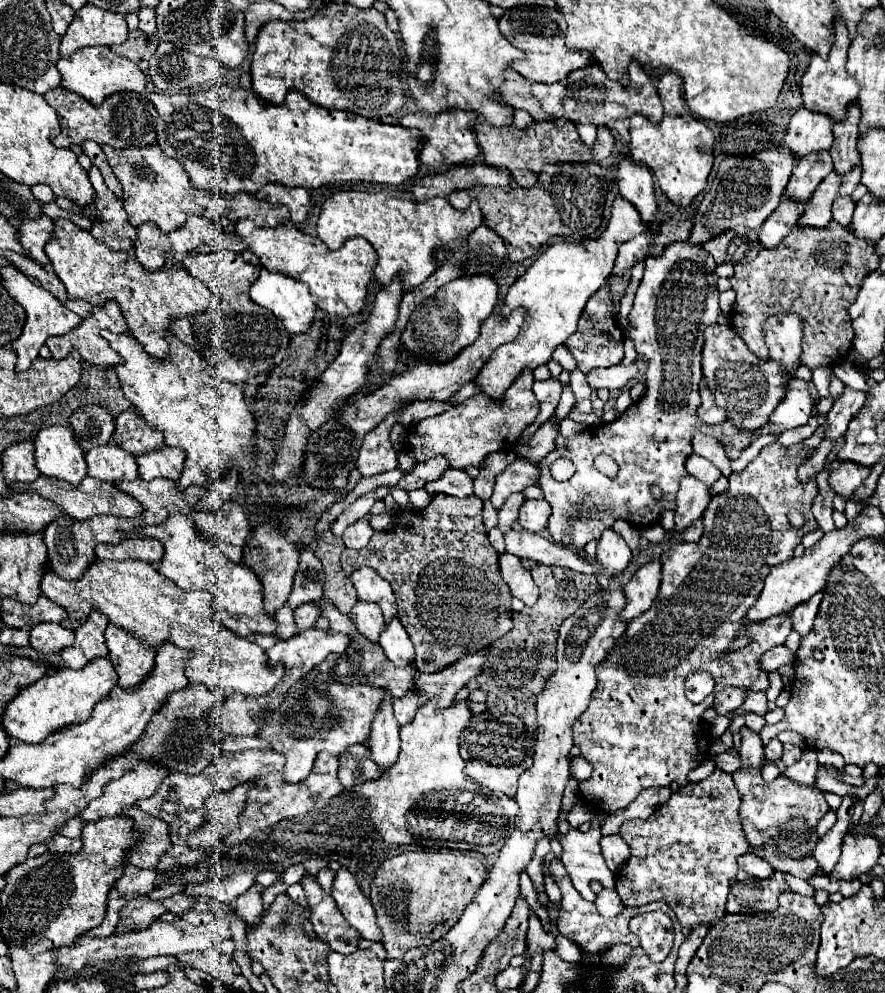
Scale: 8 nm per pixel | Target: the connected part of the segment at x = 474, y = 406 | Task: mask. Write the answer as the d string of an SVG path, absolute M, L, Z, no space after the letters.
M525 370L505 392L505 400L491 400L483 394L477 394L439 416L417 422L407 432L405 450L413 452L415 462L427 462L435 456L445 456L449 468L461 470L469 464L479 466L487 454L513 448L523 430L535 422L539 414L539 400L535 398L531 386L533 386L533 372Z

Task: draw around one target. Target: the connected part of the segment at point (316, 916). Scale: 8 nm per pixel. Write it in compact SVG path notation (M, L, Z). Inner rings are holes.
M309 872L301 878L301 886L305 890L305 898L309 904L309 922L313 924L315 934L329 944L333 952L339 954L353 954L359 948L361 936L347 924L347 920L341 916L335 900L331 894L327 894L317 878Z

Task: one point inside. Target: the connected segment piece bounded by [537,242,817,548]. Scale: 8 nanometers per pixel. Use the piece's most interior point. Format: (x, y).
(677, 299)

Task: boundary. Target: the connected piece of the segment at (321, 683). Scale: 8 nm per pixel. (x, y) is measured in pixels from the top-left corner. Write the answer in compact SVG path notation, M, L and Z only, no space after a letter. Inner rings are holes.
M321 598L311 604L319 606L321 616L329 620L329 632L343 632L351 638L345 656L327 656L321 664L317 664L309 674L305 674L283 700L279 712L273 712L267 718L267 726L261 730L259 738L273 744L273 750L285 754L285 778L287 782L301 782L309 776L313 760L321 750L327 750L335 756L343 754L351 744L363 744L369 738L373 716L381 704L383 690L391 690L393 696L405 696L405 692L413 692L415 666L411 668L395 668L389 664L387 656L381 652L379 644L369 644L365 636L353 628L353 622L337 612L337 608Z

